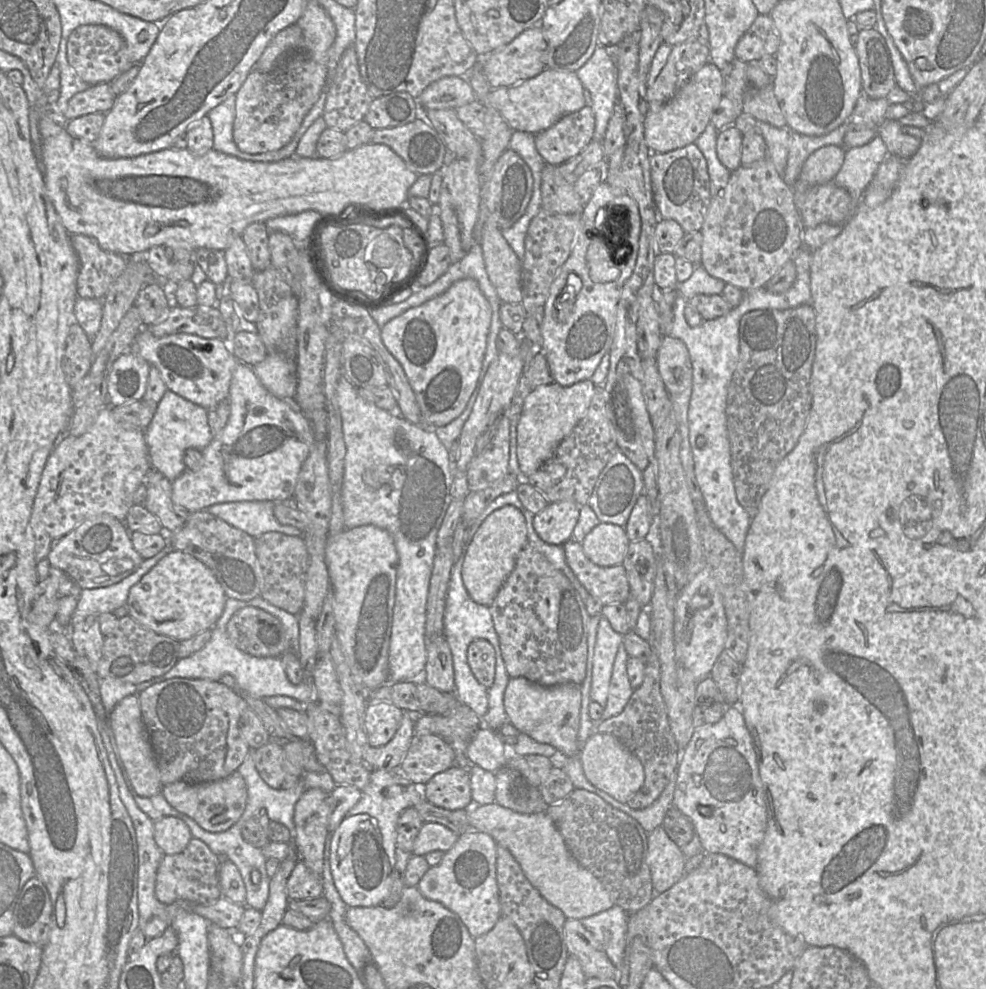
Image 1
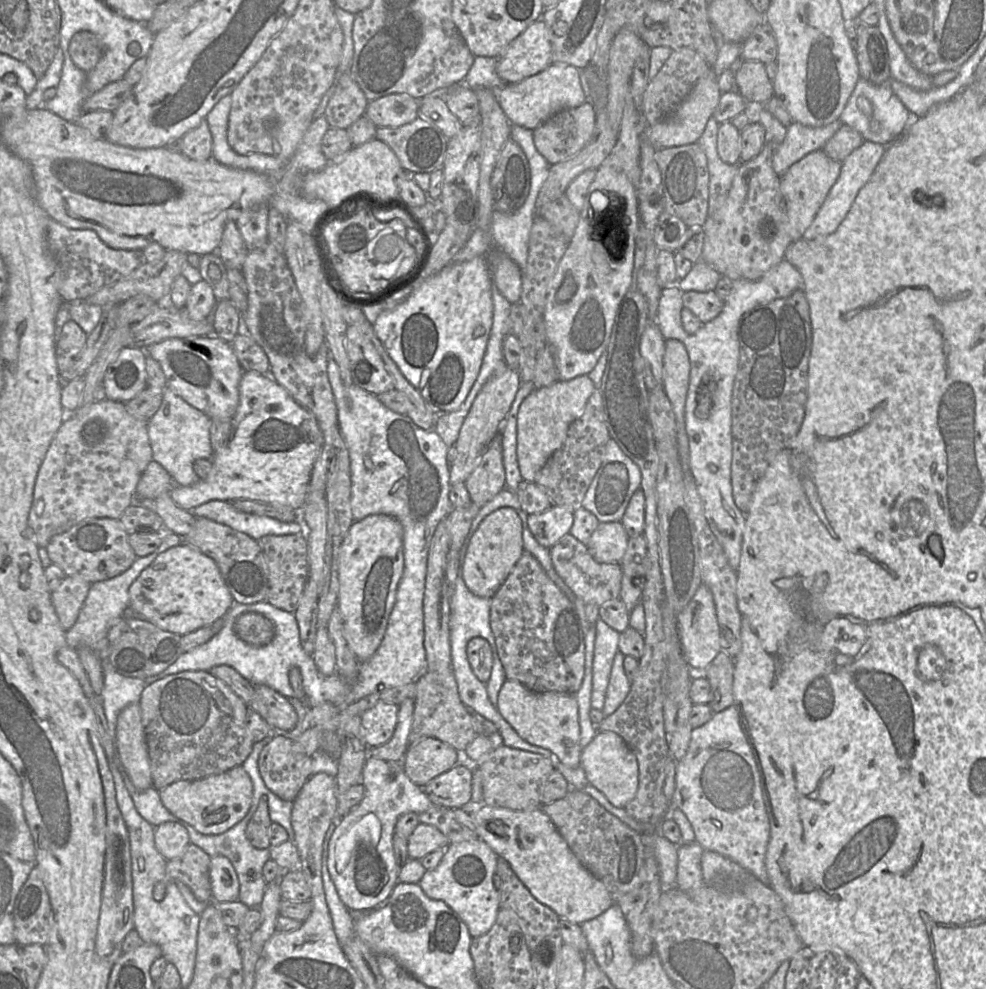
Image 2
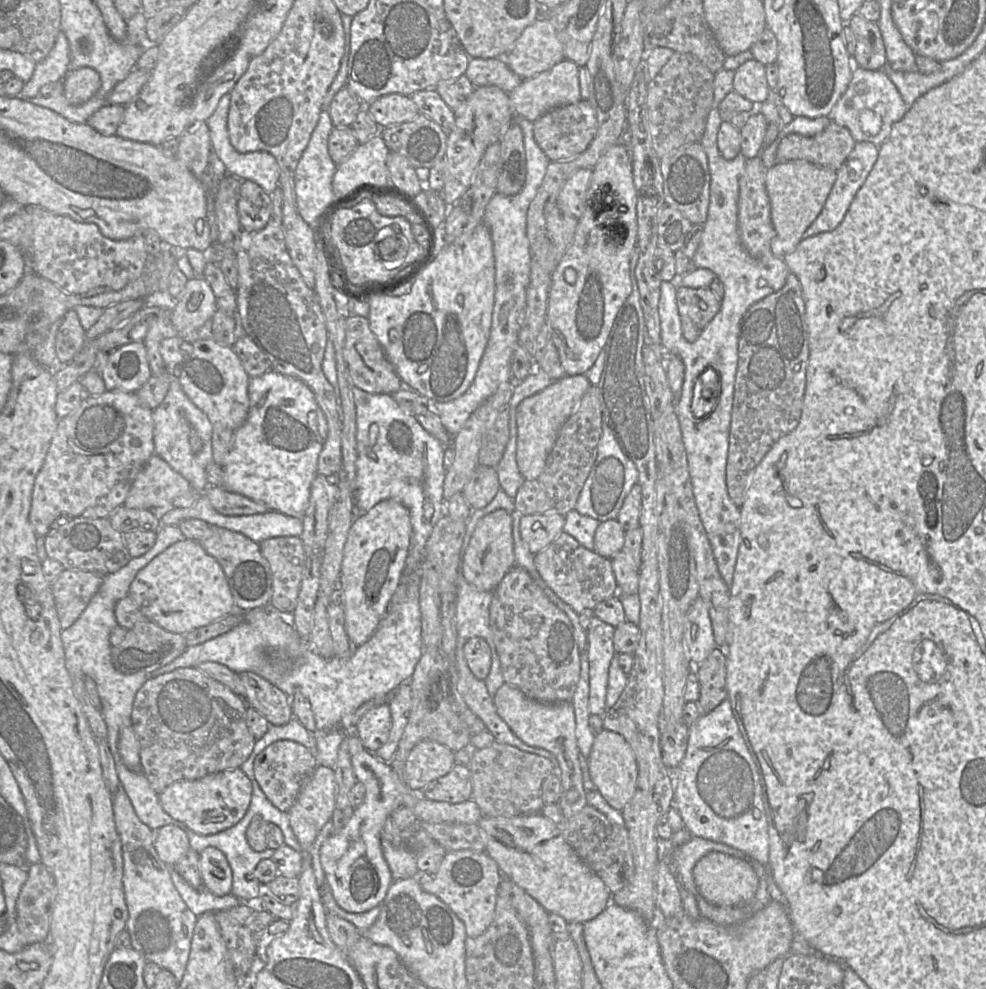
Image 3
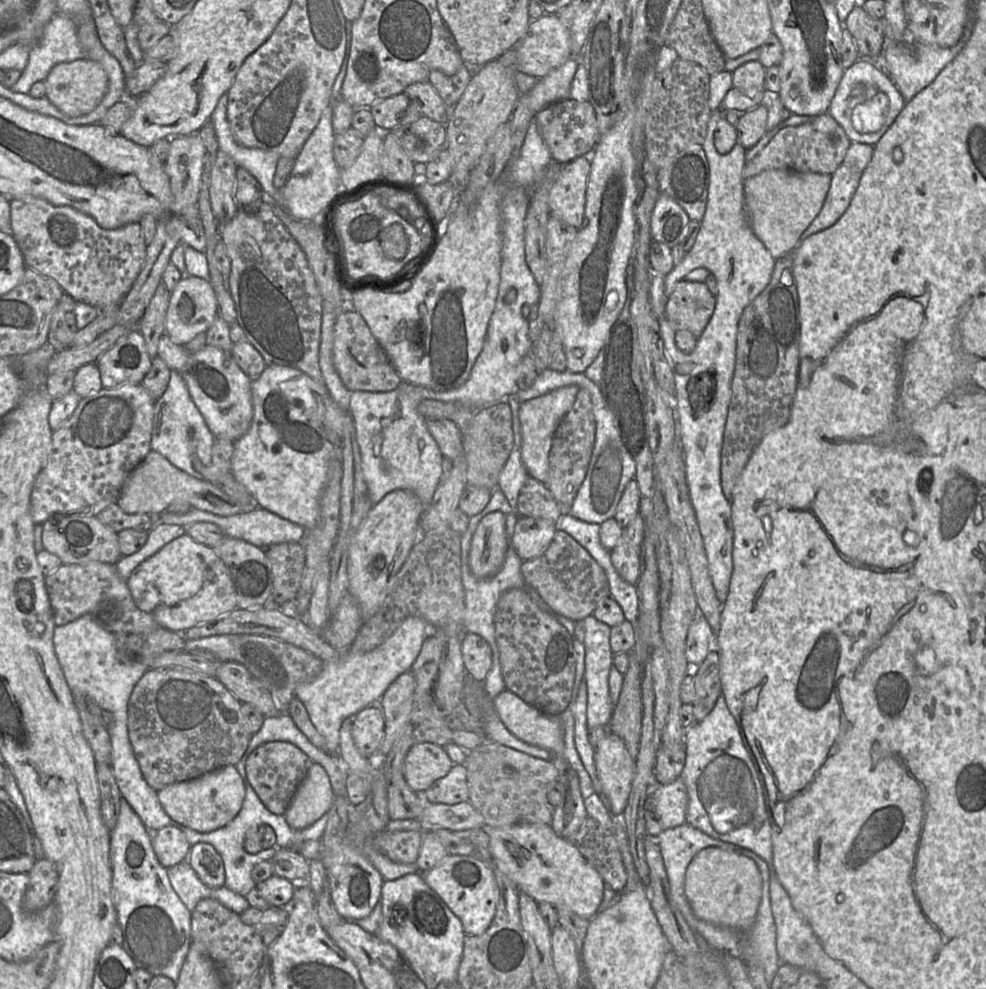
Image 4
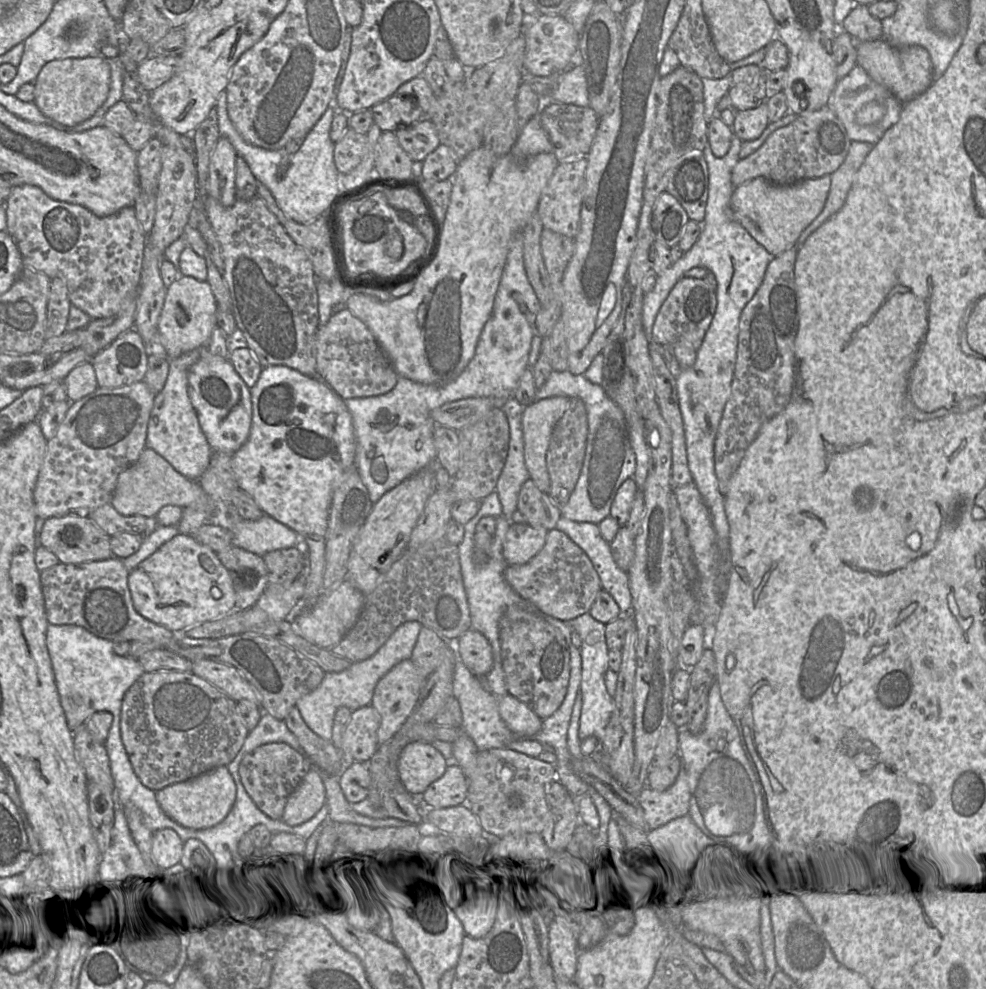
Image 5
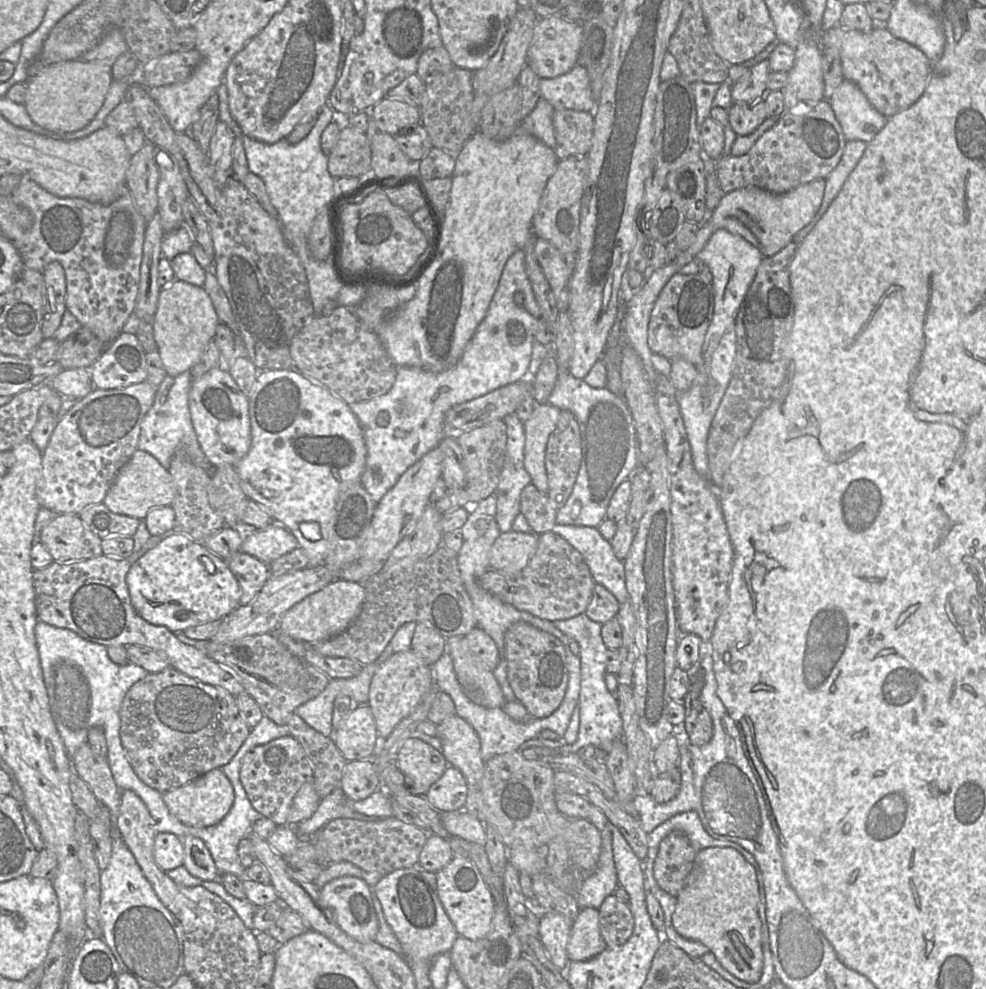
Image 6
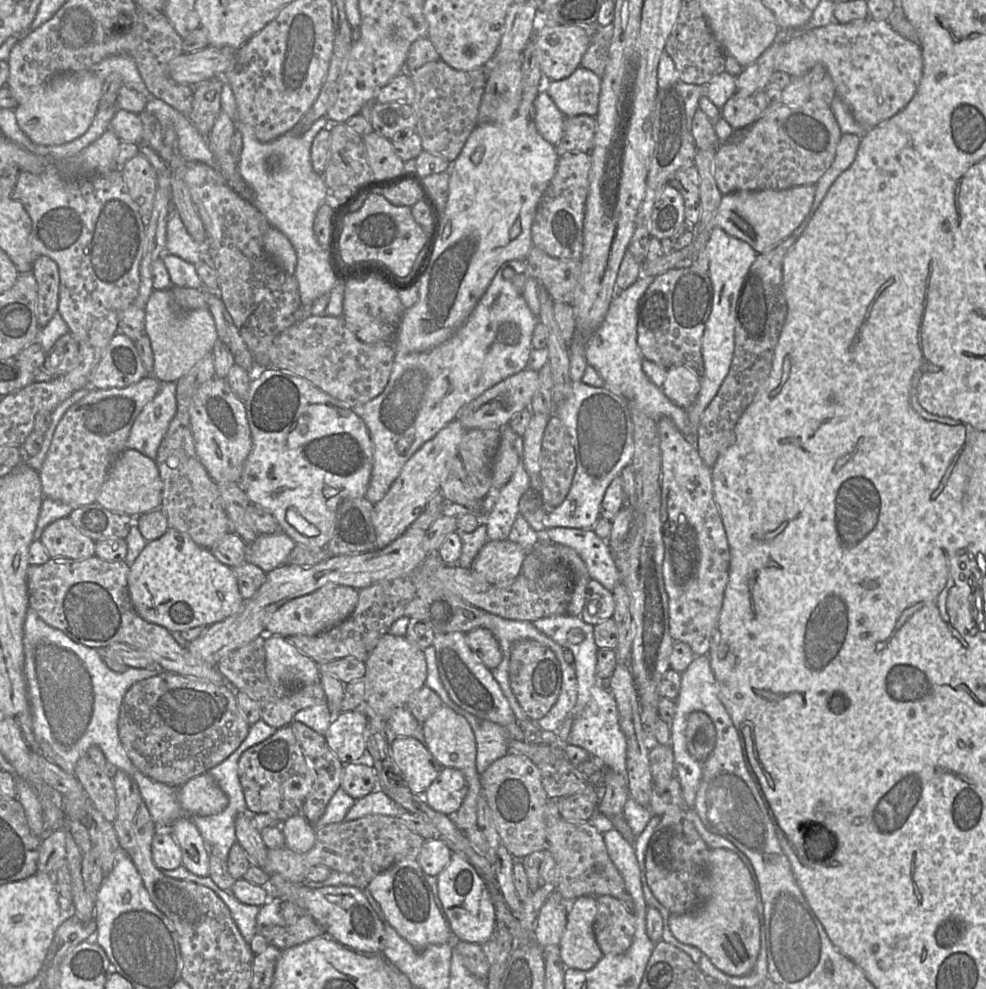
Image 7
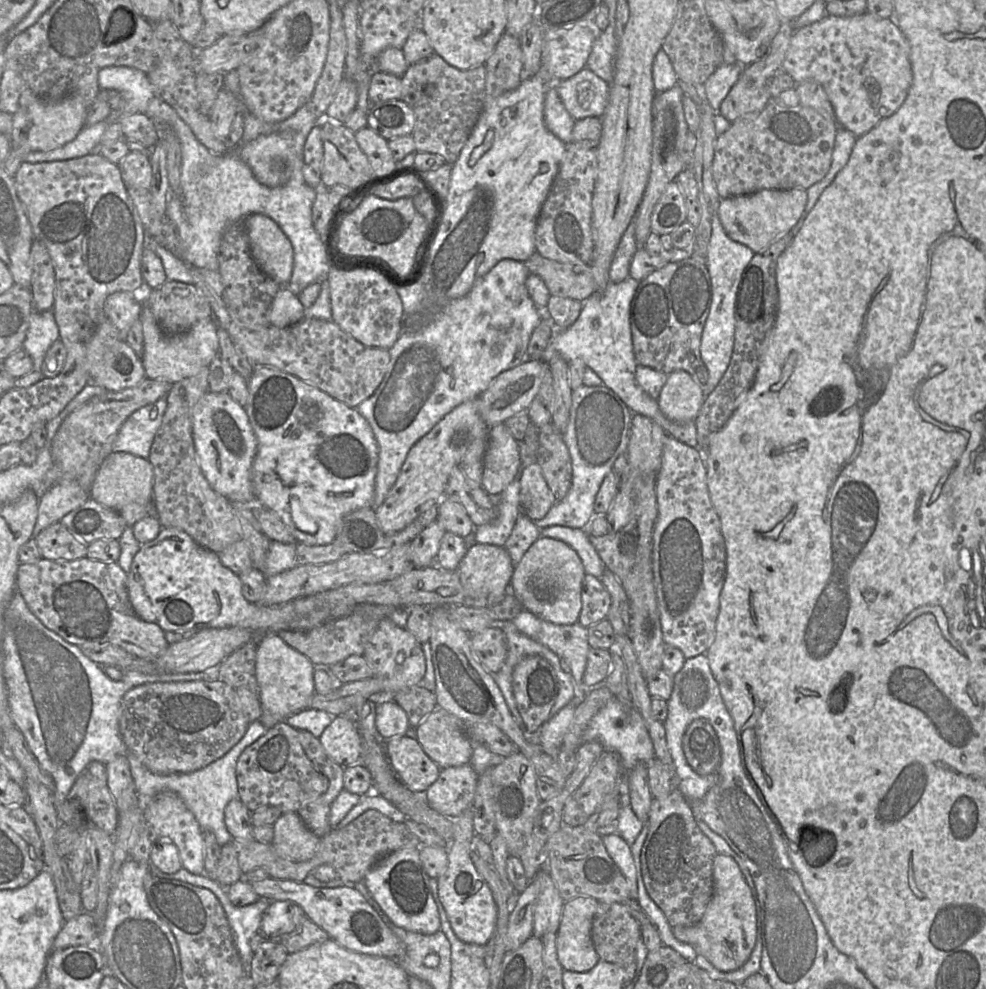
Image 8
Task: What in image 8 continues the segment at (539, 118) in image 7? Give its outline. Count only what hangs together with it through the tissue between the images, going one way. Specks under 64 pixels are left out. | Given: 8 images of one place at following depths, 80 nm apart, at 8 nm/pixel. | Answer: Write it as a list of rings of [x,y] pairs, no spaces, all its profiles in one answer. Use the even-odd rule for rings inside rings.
[[[554,85],[546,91],[543,114],[547,129],[568,146],[572,140],[575,119],[566,110]]]

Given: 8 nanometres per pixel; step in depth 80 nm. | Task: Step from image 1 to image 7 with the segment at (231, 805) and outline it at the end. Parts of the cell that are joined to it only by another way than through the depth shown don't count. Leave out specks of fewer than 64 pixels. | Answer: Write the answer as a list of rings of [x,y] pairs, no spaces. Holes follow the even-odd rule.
[[[208,771],[191,778],[177,789],[177,798],[185,815],[209,816],[222,812],[229,799]]]

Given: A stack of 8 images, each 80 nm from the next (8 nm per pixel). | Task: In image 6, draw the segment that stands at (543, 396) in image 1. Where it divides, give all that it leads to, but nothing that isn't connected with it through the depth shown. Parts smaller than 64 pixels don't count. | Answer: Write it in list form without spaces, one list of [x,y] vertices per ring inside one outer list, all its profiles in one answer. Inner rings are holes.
[[[549,403],[537,404],[530,418],[524,422],[525,450],[524,466],[529,473],[533,485],[542,493],[548,490],[548,479],[545,468],[545,452],[550,434],[555,429],[561,410]]]

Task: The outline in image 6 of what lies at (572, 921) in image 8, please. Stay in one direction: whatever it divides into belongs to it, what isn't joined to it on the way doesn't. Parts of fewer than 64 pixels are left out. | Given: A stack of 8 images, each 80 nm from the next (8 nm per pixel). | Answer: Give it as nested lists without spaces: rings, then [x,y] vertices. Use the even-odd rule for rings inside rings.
[[[583,908],[573,921],[567,955],[570,961],[587,961],[606,948],[599,929],[599,911],[594,908]]]

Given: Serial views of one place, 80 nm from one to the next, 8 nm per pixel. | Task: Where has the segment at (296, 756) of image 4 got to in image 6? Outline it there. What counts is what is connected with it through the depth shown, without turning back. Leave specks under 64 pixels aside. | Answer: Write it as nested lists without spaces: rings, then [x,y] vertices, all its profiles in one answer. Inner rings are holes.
[[[292,735],[255,746],[245,754],[240,768],[241,782],[252,806],[277,826],[287,824],[293,798],[305,782],[313,781],[312,775],[313,767]]]

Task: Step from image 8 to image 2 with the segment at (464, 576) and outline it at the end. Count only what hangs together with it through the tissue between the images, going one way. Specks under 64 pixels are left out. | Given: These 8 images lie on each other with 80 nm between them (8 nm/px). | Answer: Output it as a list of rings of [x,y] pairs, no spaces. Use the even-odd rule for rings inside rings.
[[[551,506],[541,513],[528,515],[528,528],[541,546],[551,548],[569,533],[574,511],[568,507]]]

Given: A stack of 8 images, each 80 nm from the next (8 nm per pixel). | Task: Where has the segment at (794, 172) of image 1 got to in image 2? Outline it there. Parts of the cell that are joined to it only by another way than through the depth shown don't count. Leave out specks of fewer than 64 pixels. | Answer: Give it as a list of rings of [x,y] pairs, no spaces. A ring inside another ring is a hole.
[[[839,120],[820,127],[809,127],[798,122],[790,124],[783,142],[772,154],[775,173],[782,177],[791,165],[807,154],[822,149],[842,125]]]

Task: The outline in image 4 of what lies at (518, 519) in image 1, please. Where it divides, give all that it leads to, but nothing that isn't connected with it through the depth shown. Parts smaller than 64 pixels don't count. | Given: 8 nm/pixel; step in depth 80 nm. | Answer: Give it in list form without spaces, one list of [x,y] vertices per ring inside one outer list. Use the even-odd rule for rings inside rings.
[[[494,511],[478,523],[468,556],[469,569],[474,576],[488,578],[502,567],[508,549],[505,521],[504,513]]]

